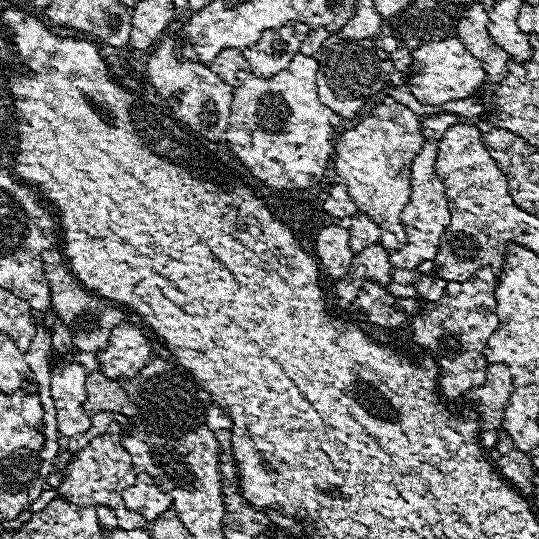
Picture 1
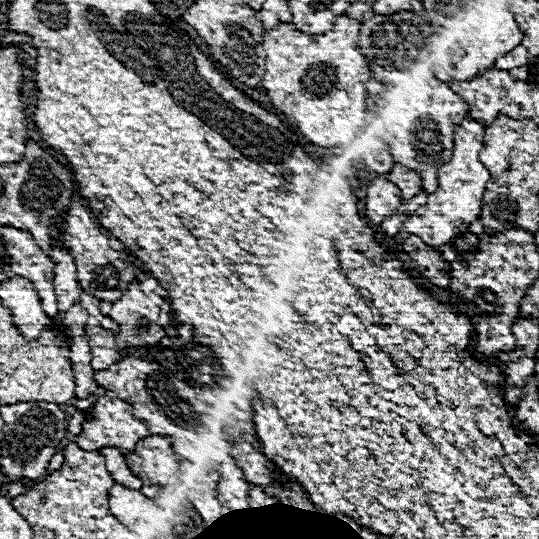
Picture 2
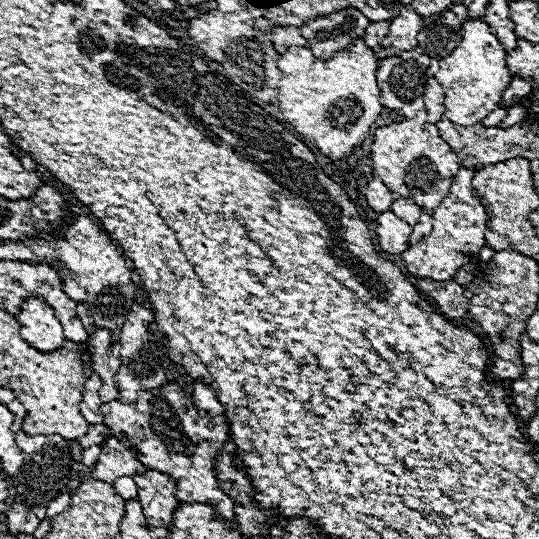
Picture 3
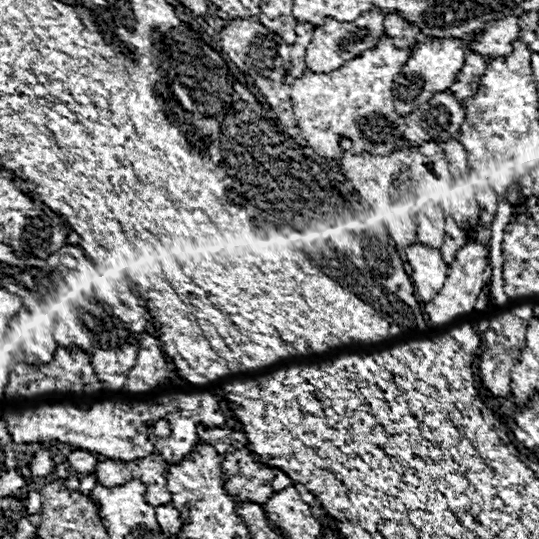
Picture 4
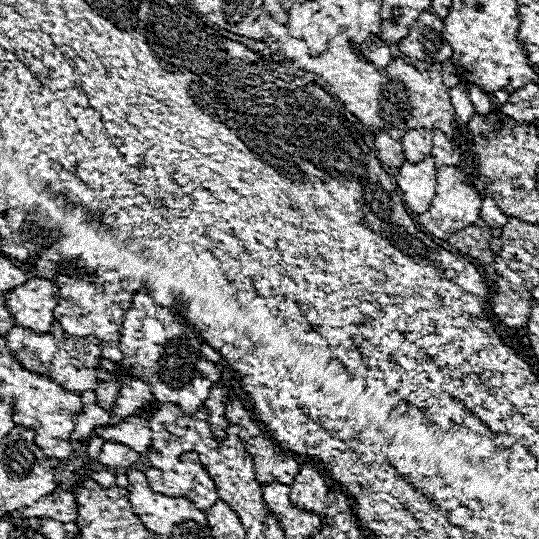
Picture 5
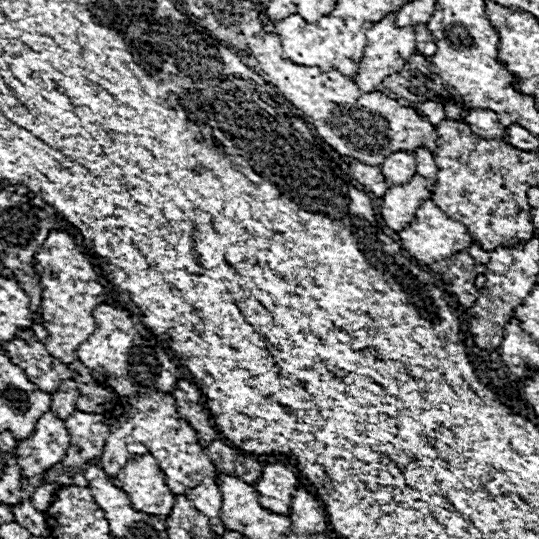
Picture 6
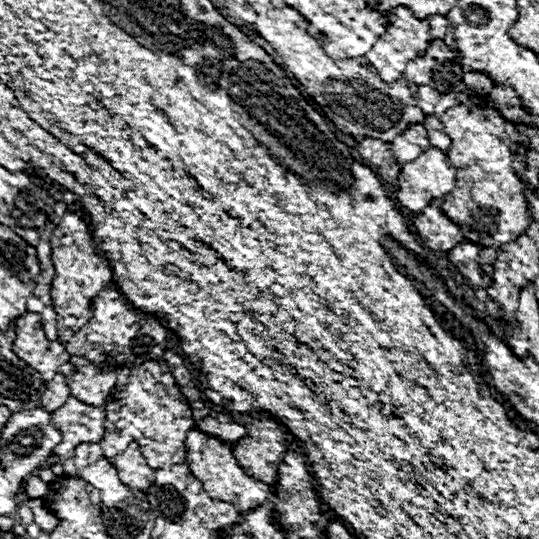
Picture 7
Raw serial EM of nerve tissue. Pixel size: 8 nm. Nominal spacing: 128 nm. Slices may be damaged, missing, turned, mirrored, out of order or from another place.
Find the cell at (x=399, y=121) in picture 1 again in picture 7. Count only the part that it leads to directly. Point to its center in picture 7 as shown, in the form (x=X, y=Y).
(x=357, y=102)

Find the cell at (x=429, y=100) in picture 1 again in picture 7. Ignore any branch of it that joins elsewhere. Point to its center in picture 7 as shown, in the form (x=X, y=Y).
(x=486, y=8)

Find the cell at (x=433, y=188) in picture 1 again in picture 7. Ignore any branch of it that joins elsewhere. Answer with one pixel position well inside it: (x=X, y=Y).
(x=439, y=233)

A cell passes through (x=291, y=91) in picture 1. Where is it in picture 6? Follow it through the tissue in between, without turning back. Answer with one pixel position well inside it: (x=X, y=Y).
(x=337, y=43)

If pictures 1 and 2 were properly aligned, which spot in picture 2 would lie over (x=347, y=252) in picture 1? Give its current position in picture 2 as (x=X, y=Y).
(x=386, y=210)

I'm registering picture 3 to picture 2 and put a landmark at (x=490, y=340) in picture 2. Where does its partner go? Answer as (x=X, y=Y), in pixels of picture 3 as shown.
(x=504, y=373)

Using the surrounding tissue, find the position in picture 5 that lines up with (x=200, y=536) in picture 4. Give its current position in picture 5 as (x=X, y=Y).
(x=243, y=529)

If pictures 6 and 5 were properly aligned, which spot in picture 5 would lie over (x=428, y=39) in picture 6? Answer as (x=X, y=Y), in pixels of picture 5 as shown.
(x=442, y=5)

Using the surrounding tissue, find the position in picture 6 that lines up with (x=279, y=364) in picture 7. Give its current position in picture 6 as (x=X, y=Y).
(x=285, y=389)

